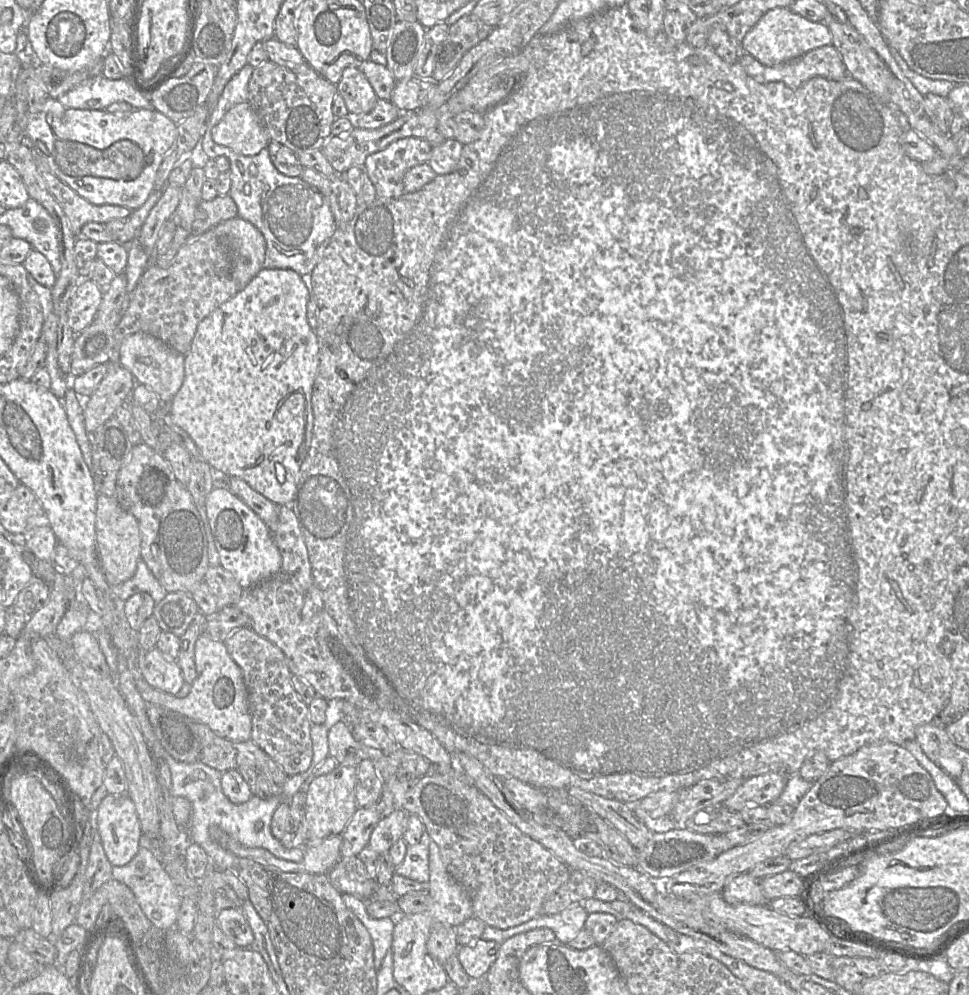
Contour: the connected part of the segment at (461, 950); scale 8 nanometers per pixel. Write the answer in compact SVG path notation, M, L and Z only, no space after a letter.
M478 939L468 945L459 946L456 954L471 978L485 977L495 962L501 943Z

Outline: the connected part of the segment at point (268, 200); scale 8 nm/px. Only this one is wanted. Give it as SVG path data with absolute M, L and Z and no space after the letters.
M245 65L226 84L208 116L200 147L208 159L224 156L229 160L231 185L228 195L237 205L238 217L253 224L265 238L263 268L290 269L301 276L311 275L337 228L327 198L300 177L281 174L273 165L267 148L254 156L245 156L215 143L212 138L213 127L224 115L235 105L247 102L253 70L252 66Z

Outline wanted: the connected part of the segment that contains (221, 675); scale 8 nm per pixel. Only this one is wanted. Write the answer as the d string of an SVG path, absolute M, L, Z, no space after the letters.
M206 634L201 635L195 645L194 660L197 674L185 697L178 697L152 687L141 673L135 670L134 682L142 699L146 703L158 704L203 723L220 737L235 742L250 740L251 715L243 673L229 655L224 642L212 640Z

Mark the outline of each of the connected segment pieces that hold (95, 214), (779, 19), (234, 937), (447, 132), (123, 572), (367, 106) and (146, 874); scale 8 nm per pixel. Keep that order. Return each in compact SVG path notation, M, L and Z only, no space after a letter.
M43 172L42 176L48 190L65 213L69 226L77 238L80 236L82 227L88 223L107 223L123 219L134 211L118 205L94 205L50 172Z
M778 7L767 11L761 17L744 36L740 47L742 52L750 54L763 65L775 66L831 43L832 34L824 22L812 22L789 7Z
M241 907L225 908L215 917L218 927L239 947L251 947L253 931Z
M465 111L457 114L454 118L440 119L437 131L445 139L454 139L465 145L479 138L484 124L484 113Z
M98 495L96 506L95 533L98 556L106 577L111 585L129 580L135 573L140 560L141 537L136 518L127 512L117 497Z
M355 67L344 69L341 79L337 83L337 93L345 102L349 112L347 117L369 113L378 101L365 74Z
M140 847L129 863L113 867L111 878L130 888L143 913L154 926L162 930L170 930L175 926L183 897L178 893L176 884L160 860L150 849Z

